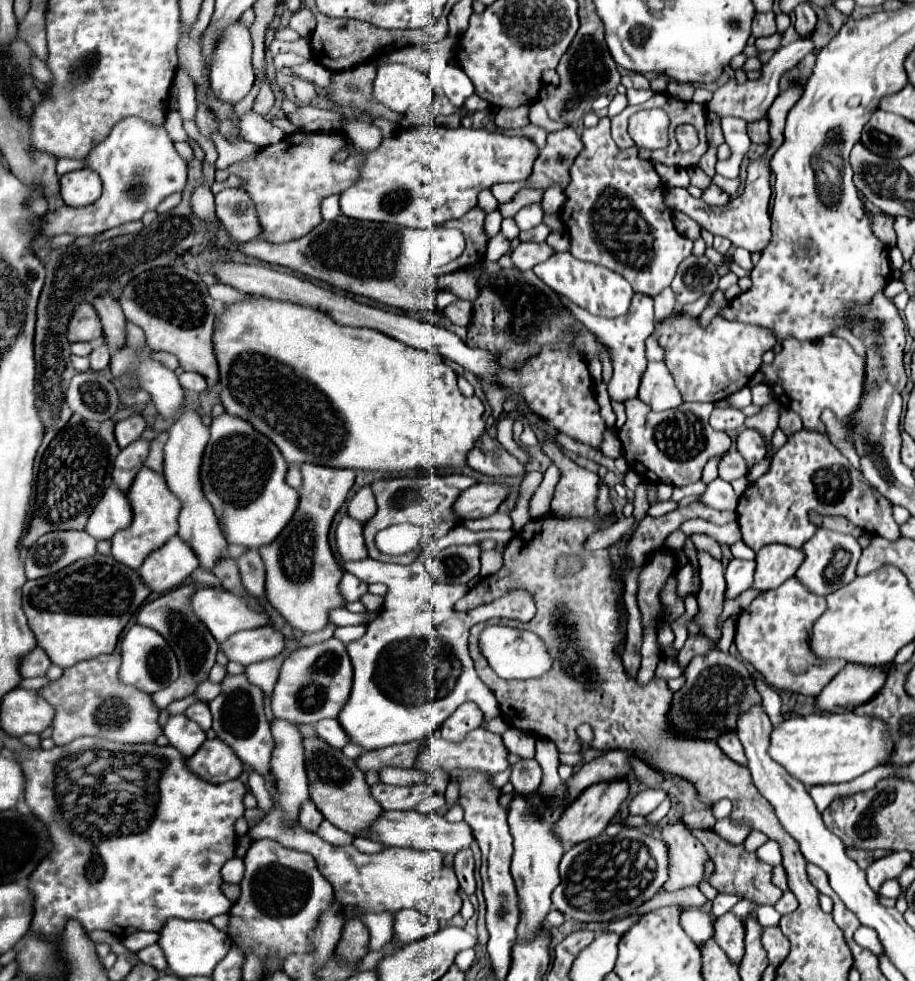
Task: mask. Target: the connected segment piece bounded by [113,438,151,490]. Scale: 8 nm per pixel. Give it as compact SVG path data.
M139 438L135 442L131 442L127 448L123 448L119 452L119 456L115 458L113 464L113 482L117 486L121 486L121 490L129 490L133 478L137 476L137 472L143 468L143 462L149 454L149 440Z

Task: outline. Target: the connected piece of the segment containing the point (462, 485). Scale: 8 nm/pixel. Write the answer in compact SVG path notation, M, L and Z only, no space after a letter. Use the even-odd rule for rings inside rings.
M429 476L429 478L391 478L391 480L377 480L371 484L371 490L375 494L377 500L377 514L363 526L363 536L365 536L365 546L371 554L373 560L381 560L381 562L395 562L395 564L411 564L417 554L429 546L433 540L445 536L455 524L455 514L453 514L453 502L457 500L457 496L469 488L473 482L473 478L469 476ZM399 522L413 522L417 526L421 526L423 536L417 544L415 550L411 550L409 554L401 554L401 556L389 556L377 550L375 546L375 534L391 524L399 524Z

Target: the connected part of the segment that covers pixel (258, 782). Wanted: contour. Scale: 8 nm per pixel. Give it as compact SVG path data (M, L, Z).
M252 772L249 774L247 786L250 792L256 797L257 806L267 815L273 806L273 802L271 801L265 780L256 772Z

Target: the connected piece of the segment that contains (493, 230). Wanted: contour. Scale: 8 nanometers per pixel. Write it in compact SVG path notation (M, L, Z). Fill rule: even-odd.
M495 210L485 218L485 234L487 238L493 238L499 234L499 230L501 230L501 214Z

